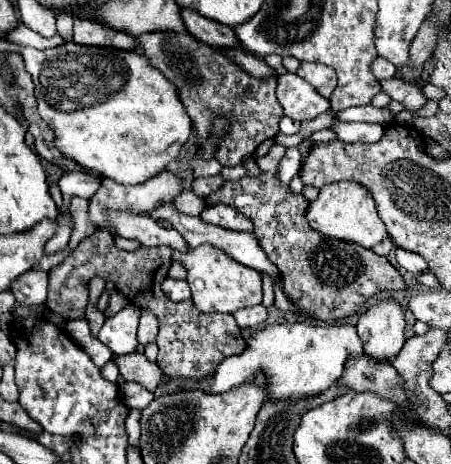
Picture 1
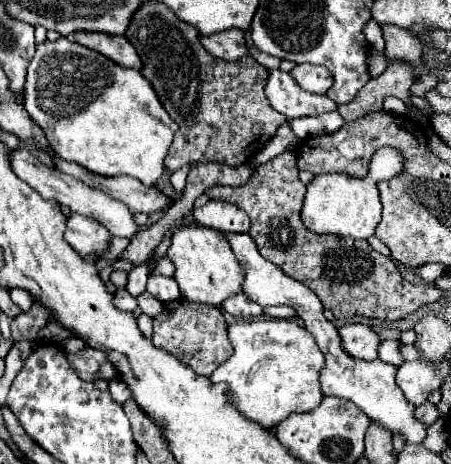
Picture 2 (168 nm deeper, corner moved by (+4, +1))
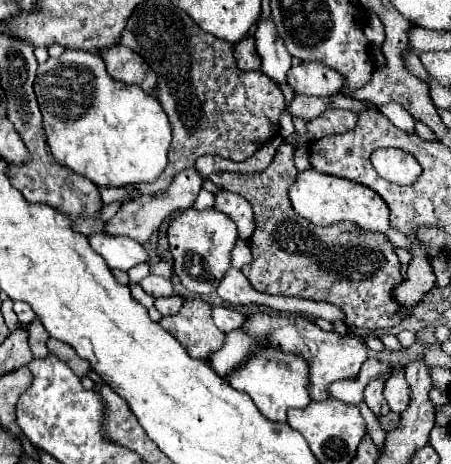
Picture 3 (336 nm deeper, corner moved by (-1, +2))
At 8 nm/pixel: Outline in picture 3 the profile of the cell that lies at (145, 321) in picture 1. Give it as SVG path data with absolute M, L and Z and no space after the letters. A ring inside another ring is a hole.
M172 295L172 297L160 297L160 299L156 299L156 303L154 303L154 307L162 313L162 315L174 315L174 313L178 313L178 309L182 307L182 297L180 295Z

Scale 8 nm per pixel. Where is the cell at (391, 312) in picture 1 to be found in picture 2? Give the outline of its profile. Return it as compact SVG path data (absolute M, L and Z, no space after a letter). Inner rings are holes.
M349 324L349 326L339 326L337 328L341 346L343 350L355 358L355 360L375 360L377 358L377 346L379 346L379 336L363 324Z

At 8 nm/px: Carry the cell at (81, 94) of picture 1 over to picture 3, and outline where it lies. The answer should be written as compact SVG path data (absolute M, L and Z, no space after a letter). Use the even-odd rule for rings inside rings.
M64 51L56 59L48 57L46 63L38 65L34 91L44 117L48 147L58 163L74 169L80 175L86 175L98 187L152 183L164 171L166 153L172 141L168 115L164 115L160 101L142 91L142 87L112 79L100 55L88 55L88 51Z

